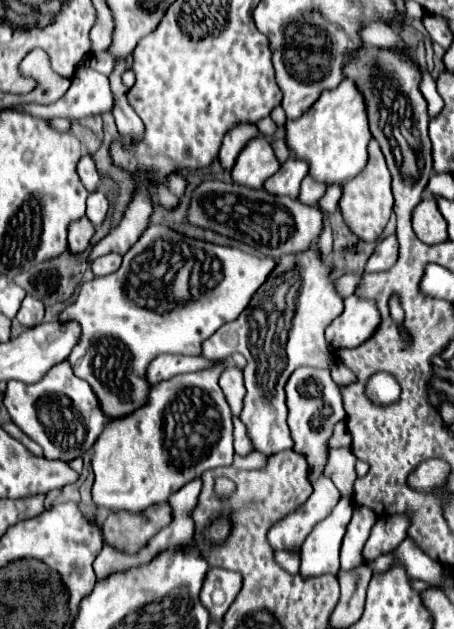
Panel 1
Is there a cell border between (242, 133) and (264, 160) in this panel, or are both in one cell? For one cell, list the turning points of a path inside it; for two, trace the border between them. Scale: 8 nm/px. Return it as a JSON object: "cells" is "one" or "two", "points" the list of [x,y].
{"cells":"two","points":[[227,173],[229,171],[232,171],[236,158],[238,157],[238,154],[245,148],[245,145],[252,138],[255,138],[259,135]]}

